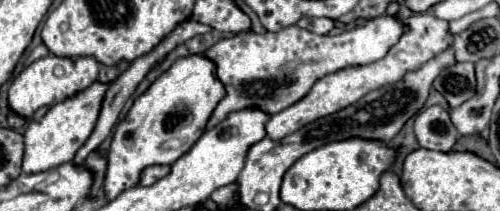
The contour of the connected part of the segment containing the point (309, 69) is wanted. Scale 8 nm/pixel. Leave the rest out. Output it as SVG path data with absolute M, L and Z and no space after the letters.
M379 16L369 20L361 28L343 30L337 36L317 36L299 26L289 26L279 32L265 34L255 34L249 30L221 40L211 46L205 56L217 64L217 76L225 84L227 96L217 104L207 128L219 124L219 120L223 120L229 112L249 106L257 106L265 112L277 114L301 100L315 84L315 80L323 78L325 74L337 72L345 66L371 64L375 60L381 60L387 54L387 48L391 48L391 44L399 40L401 32L405 32L405 28L397 18Z

